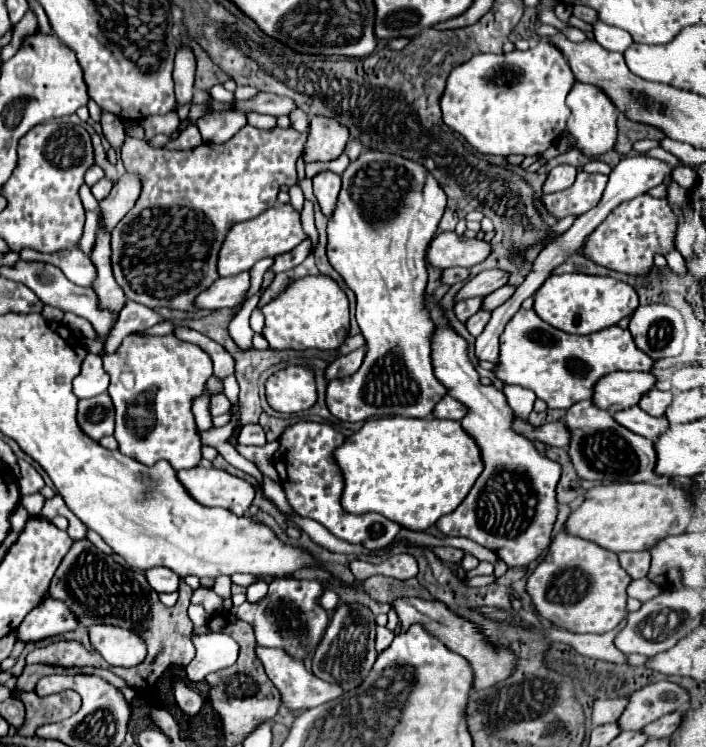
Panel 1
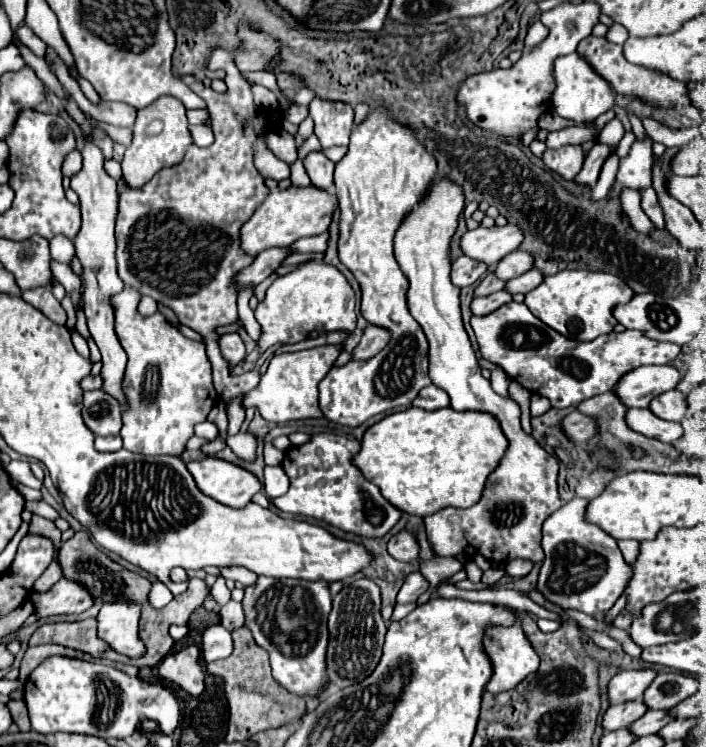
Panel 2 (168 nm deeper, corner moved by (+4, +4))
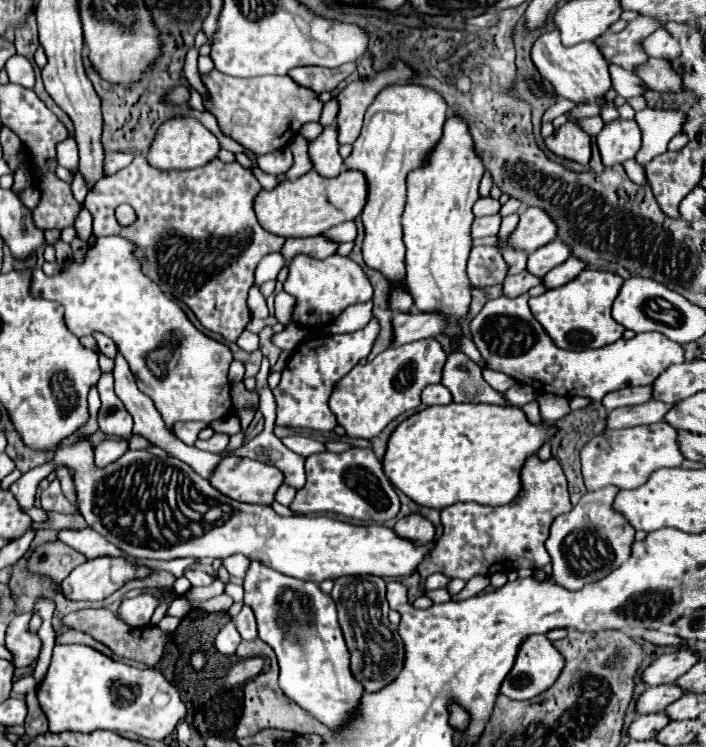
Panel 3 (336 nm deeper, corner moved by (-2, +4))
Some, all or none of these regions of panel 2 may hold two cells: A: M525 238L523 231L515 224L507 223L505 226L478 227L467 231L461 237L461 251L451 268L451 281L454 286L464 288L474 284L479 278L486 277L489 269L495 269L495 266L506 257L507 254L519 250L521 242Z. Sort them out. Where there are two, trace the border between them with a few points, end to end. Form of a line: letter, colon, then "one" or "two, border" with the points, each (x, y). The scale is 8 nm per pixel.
A: two, border (462, 254), (478, 259), (488, 269)

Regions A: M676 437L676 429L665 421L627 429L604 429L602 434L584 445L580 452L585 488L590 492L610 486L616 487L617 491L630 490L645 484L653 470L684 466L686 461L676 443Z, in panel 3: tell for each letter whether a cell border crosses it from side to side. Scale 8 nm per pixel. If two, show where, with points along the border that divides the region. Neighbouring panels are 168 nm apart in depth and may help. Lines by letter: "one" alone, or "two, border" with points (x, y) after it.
A: one

